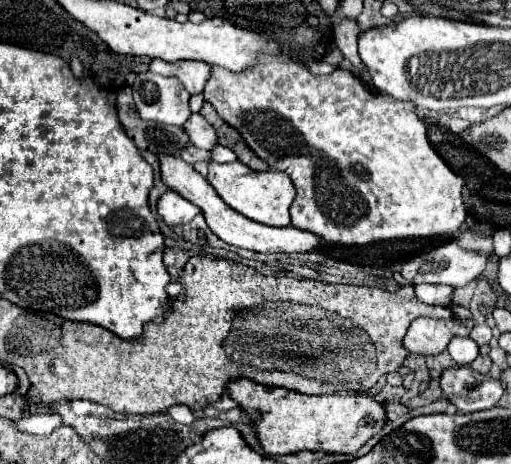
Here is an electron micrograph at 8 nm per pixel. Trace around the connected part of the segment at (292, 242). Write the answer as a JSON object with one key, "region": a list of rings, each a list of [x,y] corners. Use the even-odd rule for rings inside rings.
{"region":[[[158,155],[160,163],[162,163],[162,181],[176,193],[180,193],[182,197],[186,197],[190,203],[198,205],[206,217],[208,227],[228,245],[240,247],[240,249],[250,249],[256,253],[310,253],[322,247],[322,239],[316,237],[316,233],[310,231],[302,231],[296,227],[268,227],[268,225],[260,225],[252,219],[242,217],[240,213],[236,213],[232,207],[224,205],[224,201],[218,197],[218,193],[212,189],[212,185],[194,171],[192,165],[188,165],[182,157],[178,155]]]}

